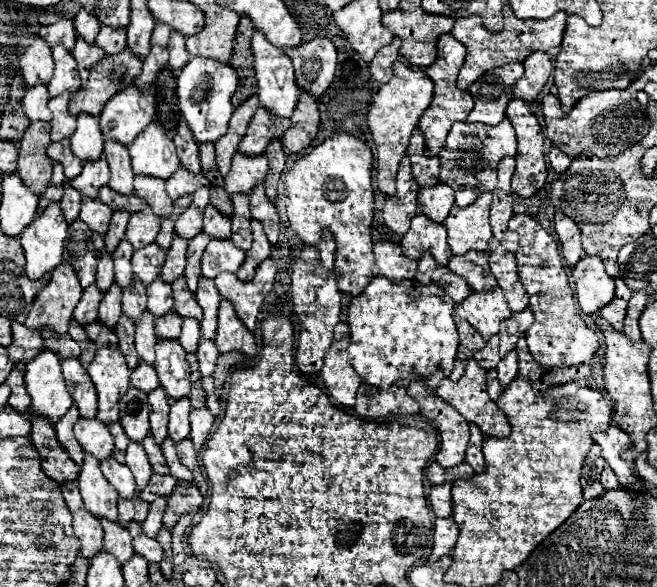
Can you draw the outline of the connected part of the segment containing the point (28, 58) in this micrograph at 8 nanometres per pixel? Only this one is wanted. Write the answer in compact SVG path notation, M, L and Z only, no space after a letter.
M36 37L34 43L26 49L26 53L20 57L20 69L28 87L40 81L46 83L52 77L52 51L42 37Z

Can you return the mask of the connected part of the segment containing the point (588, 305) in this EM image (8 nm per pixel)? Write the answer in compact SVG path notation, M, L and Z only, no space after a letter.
M584 257L572 269L576 295L580 309L588 315L596 313L600 307L614 297L614 279L604 271L600 257Z

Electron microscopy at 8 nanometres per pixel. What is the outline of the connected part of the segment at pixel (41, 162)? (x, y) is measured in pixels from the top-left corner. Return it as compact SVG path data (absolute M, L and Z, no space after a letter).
M32 121L20 139L18 149L18 175L22 181L32 187L36 195L42 195L52 177L54 161L46 155L46 147L50 145L50 123Z

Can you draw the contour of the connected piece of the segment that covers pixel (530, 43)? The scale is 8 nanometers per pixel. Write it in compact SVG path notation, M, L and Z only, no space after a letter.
M506 5L504 11L506 23L504 29L500 33L492 33L488 29L484 29L484 23L480 21L478 15L472 17L460 17L456 19L456 25L452 29L452 35L466 45L468 53L466 53L466 63L460 69L458 75L458 87L460 89L468 89L468 85L472 85L484 71L500 67L504 63L512 63L512 61L524 61L532 51L552 51L558 49L562 43L562 35L564 35L564 27L566 27L566 13L556 13L550 19L544 21L532 21L532 19L518 19L512 13L512 7Z

